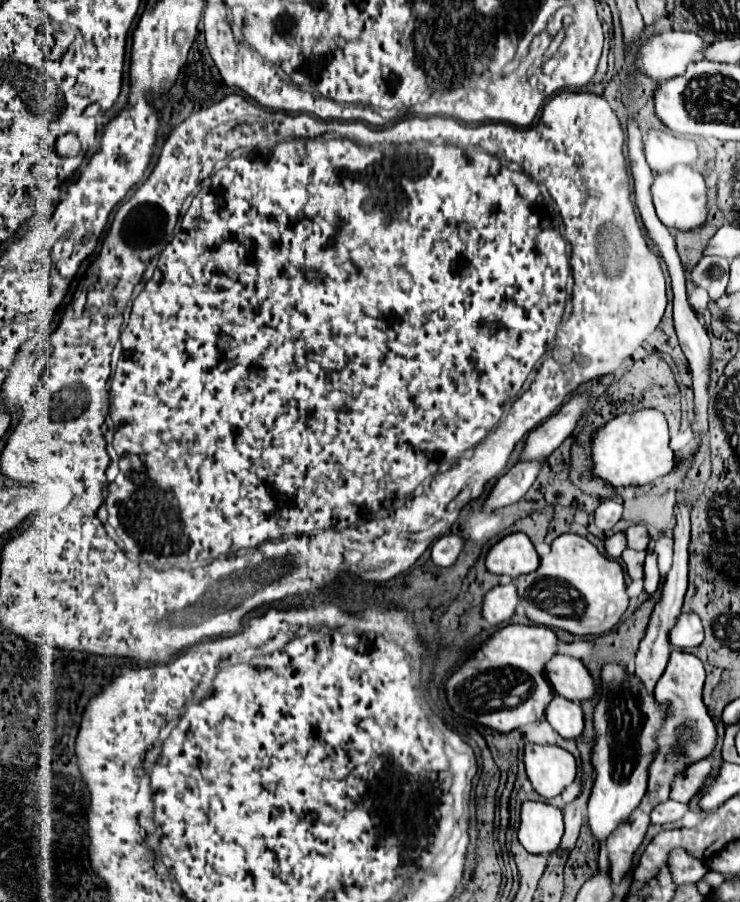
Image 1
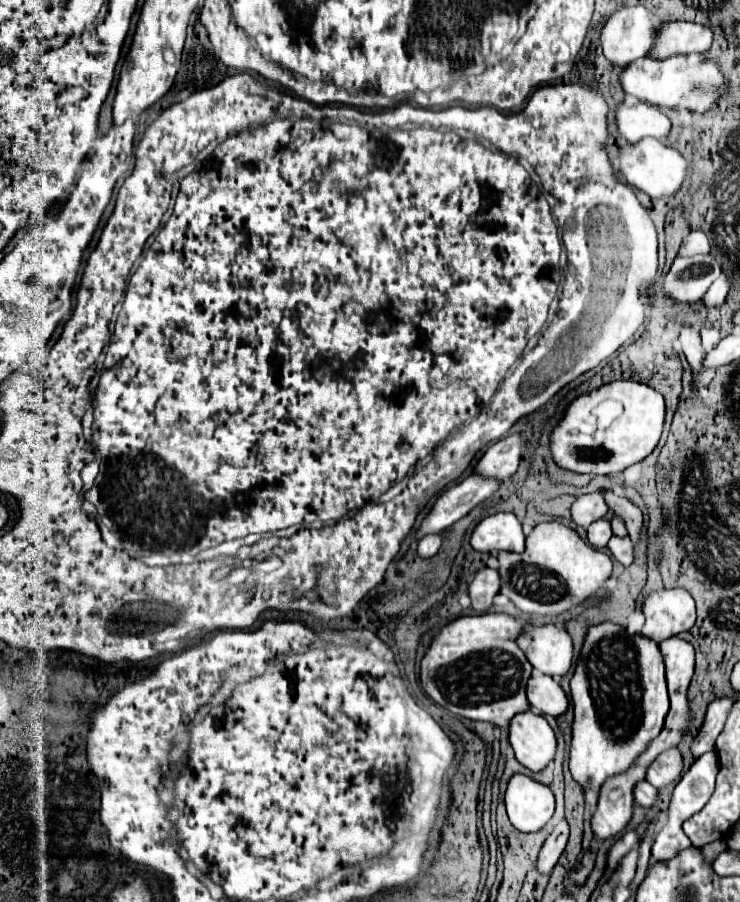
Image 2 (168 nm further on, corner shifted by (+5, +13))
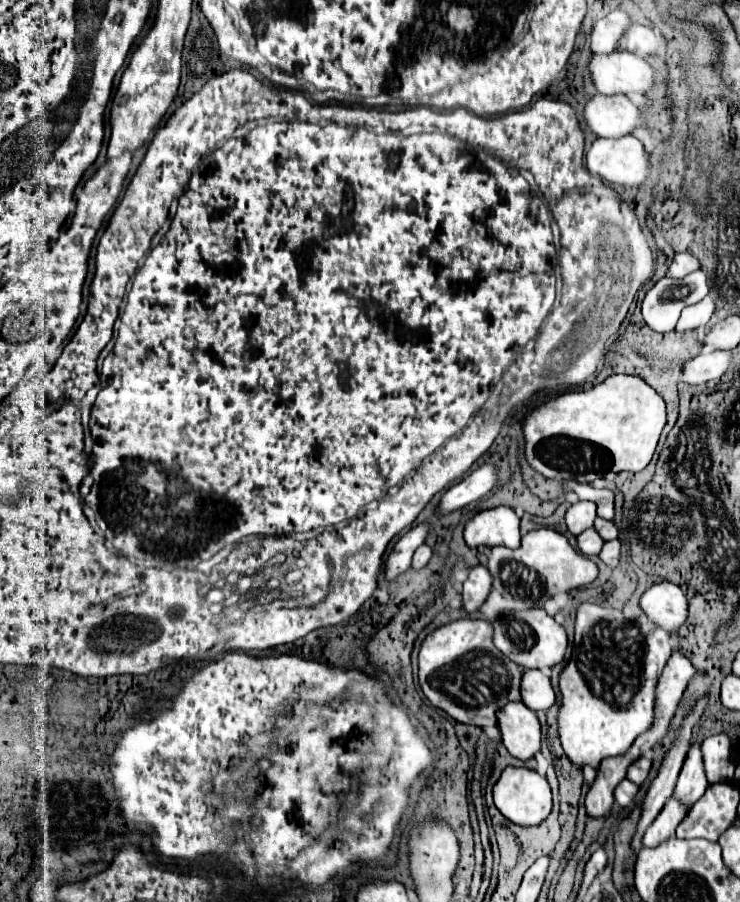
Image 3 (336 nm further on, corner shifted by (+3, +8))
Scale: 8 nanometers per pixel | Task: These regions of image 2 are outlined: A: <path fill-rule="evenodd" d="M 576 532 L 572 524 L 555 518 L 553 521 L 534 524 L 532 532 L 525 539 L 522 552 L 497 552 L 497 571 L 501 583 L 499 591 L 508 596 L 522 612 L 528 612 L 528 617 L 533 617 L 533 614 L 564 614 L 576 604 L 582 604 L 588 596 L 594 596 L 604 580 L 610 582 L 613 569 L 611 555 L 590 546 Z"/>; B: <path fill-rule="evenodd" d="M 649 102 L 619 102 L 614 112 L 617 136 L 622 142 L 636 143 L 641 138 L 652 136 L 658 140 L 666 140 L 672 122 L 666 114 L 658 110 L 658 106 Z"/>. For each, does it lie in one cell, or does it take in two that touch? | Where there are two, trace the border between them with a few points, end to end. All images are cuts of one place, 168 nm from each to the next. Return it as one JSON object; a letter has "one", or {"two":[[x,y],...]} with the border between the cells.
{"A":"one","B":"one"}

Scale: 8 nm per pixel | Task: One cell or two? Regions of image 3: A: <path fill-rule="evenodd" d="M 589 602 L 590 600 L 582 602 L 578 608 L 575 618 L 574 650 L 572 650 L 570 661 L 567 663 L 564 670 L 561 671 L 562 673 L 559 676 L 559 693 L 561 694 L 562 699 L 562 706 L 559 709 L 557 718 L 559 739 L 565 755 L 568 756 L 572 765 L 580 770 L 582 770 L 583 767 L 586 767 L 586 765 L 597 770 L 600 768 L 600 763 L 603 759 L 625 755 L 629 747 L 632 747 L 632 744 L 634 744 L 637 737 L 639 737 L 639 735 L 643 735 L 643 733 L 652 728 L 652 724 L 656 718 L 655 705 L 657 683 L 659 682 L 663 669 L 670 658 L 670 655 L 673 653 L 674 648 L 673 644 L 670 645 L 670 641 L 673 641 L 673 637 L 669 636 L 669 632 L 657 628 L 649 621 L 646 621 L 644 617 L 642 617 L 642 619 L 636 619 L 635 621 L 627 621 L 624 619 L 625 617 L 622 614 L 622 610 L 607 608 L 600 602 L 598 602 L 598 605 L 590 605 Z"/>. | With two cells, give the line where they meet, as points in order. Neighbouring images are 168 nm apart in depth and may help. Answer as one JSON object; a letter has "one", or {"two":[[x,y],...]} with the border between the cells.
{"A":"one"}

